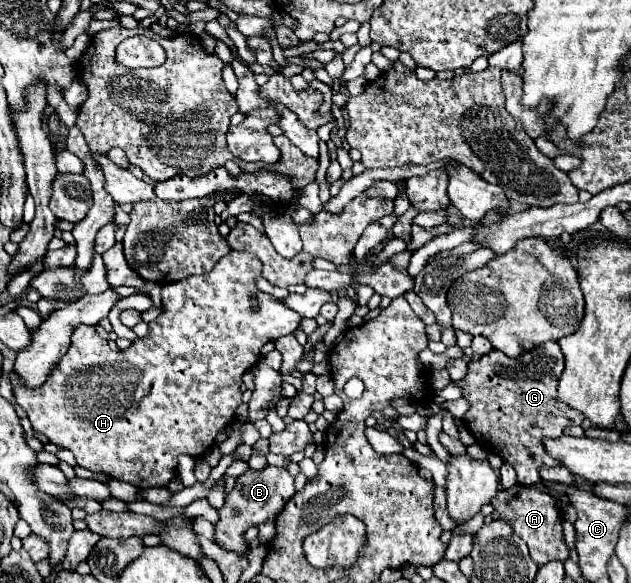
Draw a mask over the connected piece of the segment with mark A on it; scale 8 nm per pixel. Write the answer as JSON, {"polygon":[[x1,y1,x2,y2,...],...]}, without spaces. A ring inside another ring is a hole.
{"polygon":[[514,485,512,489,502,489,490,505,500,513,500,519,510,523,514,531,524,539,524,543,530,549,532,559,538,565,544,565,548,561,566,561,568,559,568,547,562,539,562,513,556,505,556,499,536,487,524,487]]}

